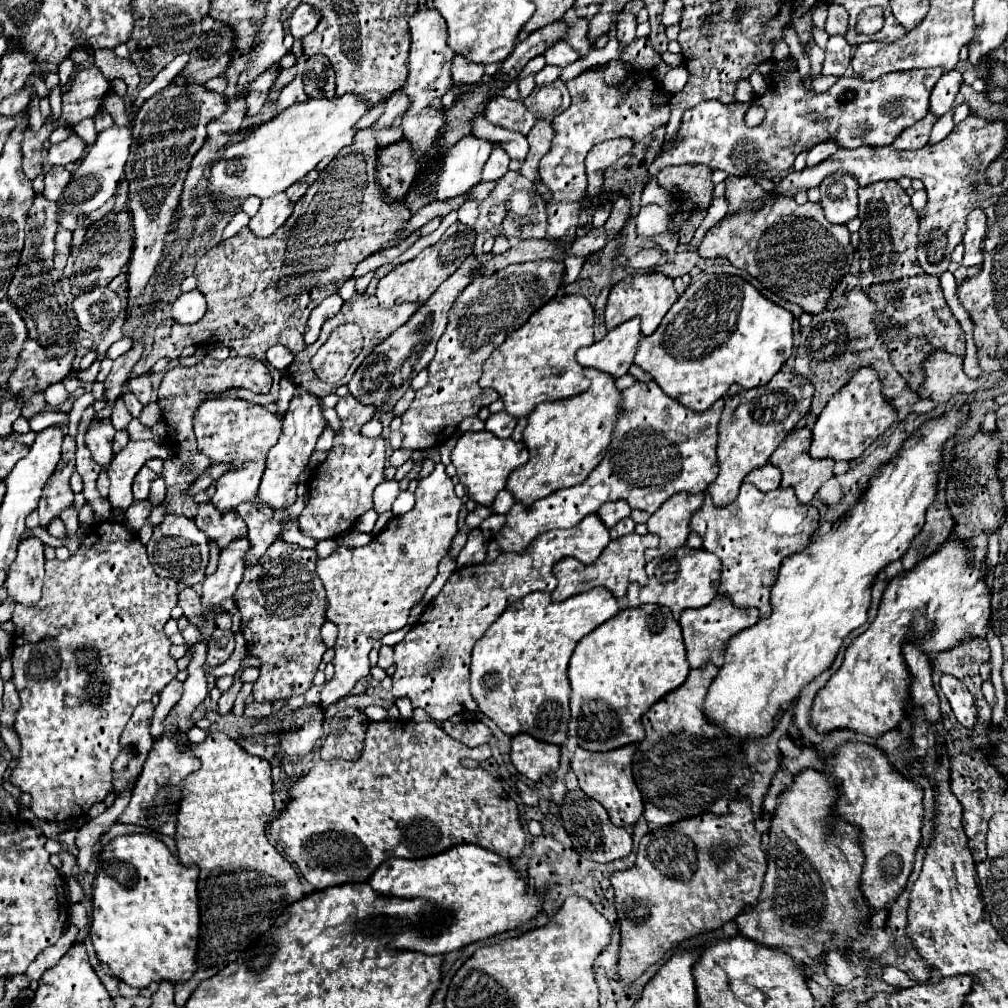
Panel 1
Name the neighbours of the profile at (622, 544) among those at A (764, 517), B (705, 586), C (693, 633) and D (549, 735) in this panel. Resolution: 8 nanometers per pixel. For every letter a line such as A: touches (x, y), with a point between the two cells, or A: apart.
A: apart
B: touches (646, 575)
C: apart
D: touches (584, 591)

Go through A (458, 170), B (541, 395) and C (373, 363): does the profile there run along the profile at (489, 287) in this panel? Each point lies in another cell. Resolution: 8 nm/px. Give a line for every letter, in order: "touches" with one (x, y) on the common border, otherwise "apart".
A: apart
B: touches (502, 343)
C: touches (446, 325)

